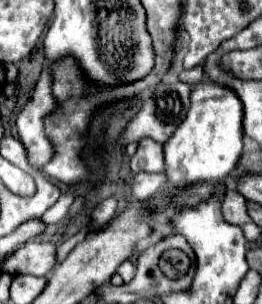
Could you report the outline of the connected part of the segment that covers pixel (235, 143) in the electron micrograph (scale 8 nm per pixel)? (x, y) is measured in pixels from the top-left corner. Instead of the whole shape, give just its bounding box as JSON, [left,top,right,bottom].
[164,80,242,184]

